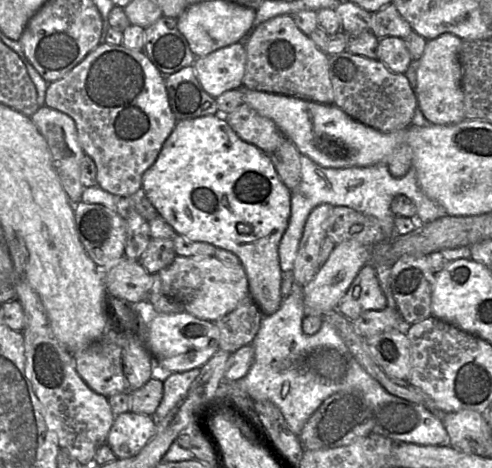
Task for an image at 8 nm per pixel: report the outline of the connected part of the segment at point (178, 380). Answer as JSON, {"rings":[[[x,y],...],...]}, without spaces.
{"rings":[[[195,368],[186,372],[170,373],[163,376],[163,398],[153,415],[156,420],[156,426],[157,420],[164,418],[186,397],[188,390],[198,377],[200,371],[200,368]]]}

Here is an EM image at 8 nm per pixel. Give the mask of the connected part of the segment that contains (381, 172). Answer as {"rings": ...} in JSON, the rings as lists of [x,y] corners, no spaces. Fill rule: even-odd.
{"rings":[[[301,155],[301,181],[291,191],[289,222],[278,247],[282,272],[293,269],[305,223],[312,210],[318,205],[345,206],[376,218],[385,233],[385,240],[382,241],[385,242],[395,235],[395,215],[391,210],[391,202],[397,195],[407,196],[414,203],[417,210],[416,217],[421,224],[431,223],[447,215],[440,205],[424,194],[419,186],[416,170],[412,165],[406,175],[395,178],[390,174],[386,162],[365,167],[331,168],[323,167],[310,157]]]}

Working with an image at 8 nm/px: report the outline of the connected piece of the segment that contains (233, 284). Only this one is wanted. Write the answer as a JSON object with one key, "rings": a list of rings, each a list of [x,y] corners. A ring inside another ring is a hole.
{"rings":[[[177,255],[158,274],[162,281],[162,292],[180,301],[186,312],[205,321],[216,322],[249,296],[248,279],[243,266],[228,265],[215,256]]]}

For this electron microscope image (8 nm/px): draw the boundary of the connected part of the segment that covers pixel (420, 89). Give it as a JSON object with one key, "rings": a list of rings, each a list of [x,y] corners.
{"rings":[[[444,33],[428,40],[423,55],[417,62],[416,98],[426,120],[434,125],[451,125],[466,119],[462,90],[462,66],[459,52],[463,40]]]}

